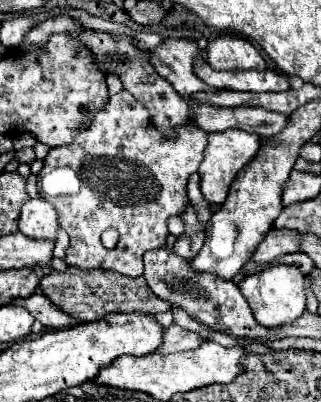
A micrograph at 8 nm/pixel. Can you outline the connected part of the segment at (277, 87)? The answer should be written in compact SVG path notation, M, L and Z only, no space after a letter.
M198 62L196 74L216 88L242 90L242 92L282 92L290 88L284 74L274 70L248 70L248 72L216 72L206 62Z

